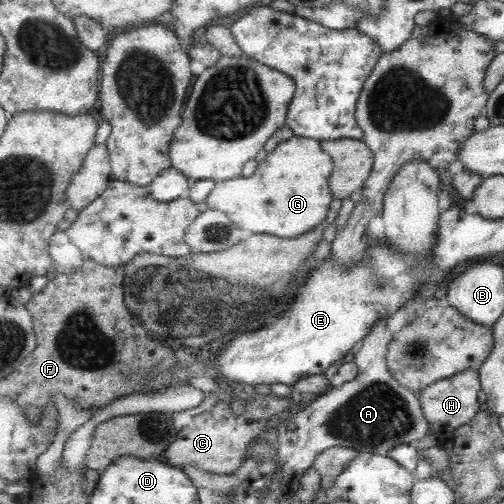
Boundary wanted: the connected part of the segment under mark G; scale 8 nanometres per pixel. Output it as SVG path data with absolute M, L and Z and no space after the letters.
M295 135L281 142L259 162L257 172L250 177L219 181L209 190L206 204L211 210L221 210L244 232L267 232L281 238L295 239L324 224L334 201L330 178L336 164L325 152L320 140Z

